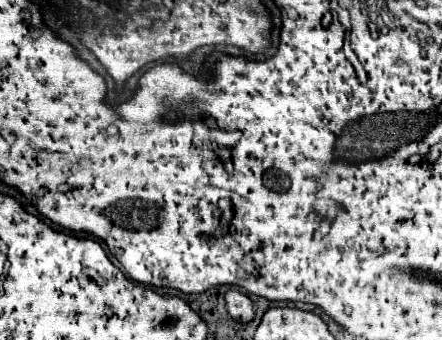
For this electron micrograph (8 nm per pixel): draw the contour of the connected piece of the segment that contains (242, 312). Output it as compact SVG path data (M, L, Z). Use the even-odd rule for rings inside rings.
M232 289L226 293L226 309L228 309L228 313L232 311L232 315L236 315L236 321L250 323L254 319L252 301L250 301L250 298L246 294L240 293L236 289Z

